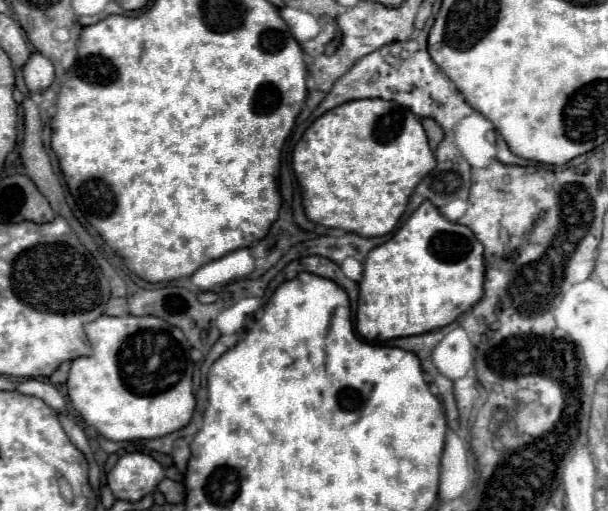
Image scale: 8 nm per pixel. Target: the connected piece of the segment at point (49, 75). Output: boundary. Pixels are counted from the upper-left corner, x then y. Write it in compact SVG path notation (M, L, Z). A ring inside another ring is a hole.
M35 52L29 56L27 64L23 66L23 78L29 92L45 92L55 78L55 68L49 58Z

